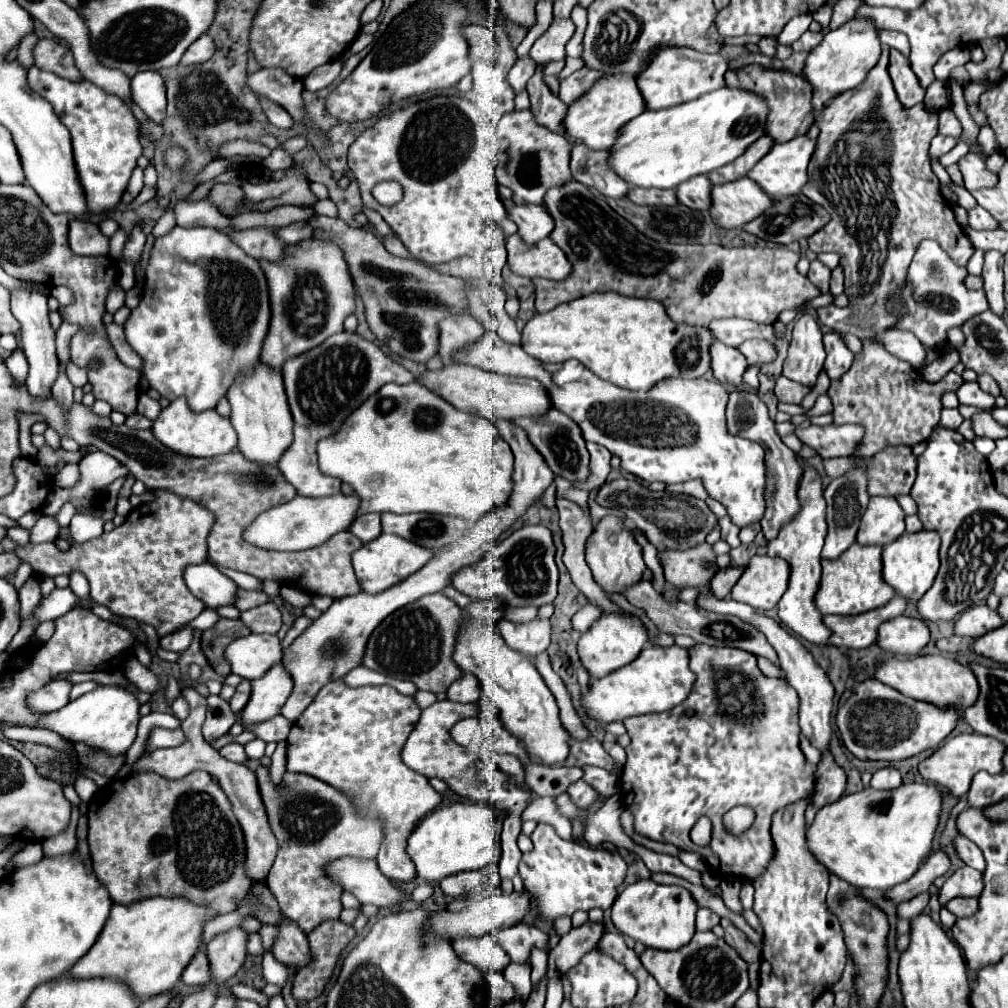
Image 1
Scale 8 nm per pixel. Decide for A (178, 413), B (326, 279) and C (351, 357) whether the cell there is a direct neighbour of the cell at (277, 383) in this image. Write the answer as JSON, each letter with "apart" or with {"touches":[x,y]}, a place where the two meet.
{"A":{"touches":[235,432]},"B":{"touches":[269,366]},"C":{"touches":[291,415]}}

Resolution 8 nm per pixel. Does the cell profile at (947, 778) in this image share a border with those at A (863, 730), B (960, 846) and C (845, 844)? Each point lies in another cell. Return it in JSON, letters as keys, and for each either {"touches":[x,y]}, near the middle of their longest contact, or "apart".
{"A":{"touches":[942,743]},"B":"apart","C":{"touches":[930,782]}}

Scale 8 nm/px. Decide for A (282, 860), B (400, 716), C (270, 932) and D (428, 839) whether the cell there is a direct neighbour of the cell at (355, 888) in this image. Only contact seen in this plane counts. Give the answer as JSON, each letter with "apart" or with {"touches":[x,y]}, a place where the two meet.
{"A":{"touches":[342,857]},"B":{"touches":[383,874]},"C":"apart","D":"apart"}

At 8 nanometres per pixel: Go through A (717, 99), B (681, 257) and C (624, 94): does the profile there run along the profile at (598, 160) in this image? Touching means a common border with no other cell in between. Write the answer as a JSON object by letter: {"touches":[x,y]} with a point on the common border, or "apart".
{"A":{"touches":[616,171]},"B":{"touches":[587,186]},"C":{"touches":[591,148]}}

